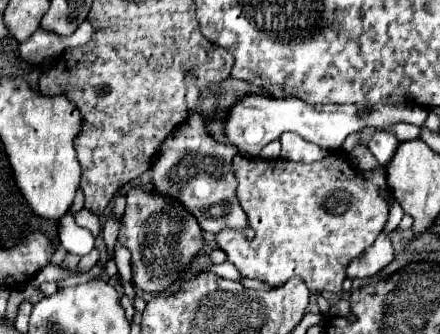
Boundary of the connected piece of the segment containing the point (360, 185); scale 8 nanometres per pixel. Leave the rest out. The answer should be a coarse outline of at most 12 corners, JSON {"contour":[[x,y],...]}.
{"contour":[[233,158],[243,276],[341,292],[391,202],[385,168]]}

